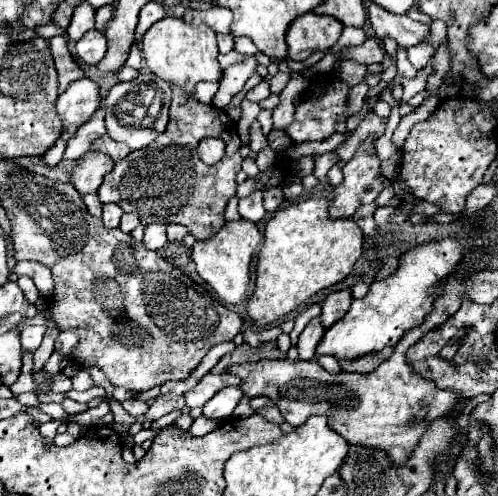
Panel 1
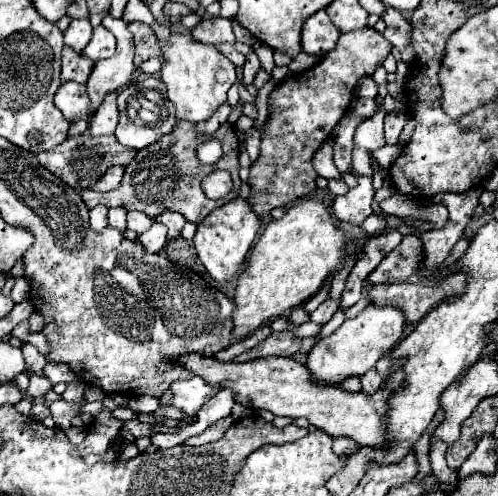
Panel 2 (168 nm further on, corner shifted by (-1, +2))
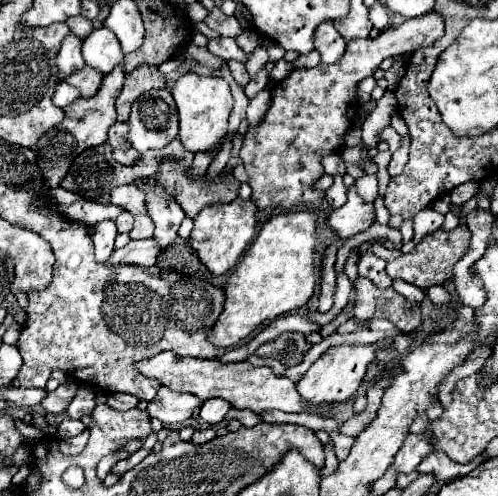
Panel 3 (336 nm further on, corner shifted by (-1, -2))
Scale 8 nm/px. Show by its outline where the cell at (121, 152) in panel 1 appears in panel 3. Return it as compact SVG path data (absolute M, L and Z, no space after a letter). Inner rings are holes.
M179 138L174 139L165 148L160 150L150 150L142 154L141 158L133 164L133 166L123 166L119 162L113 160L111 156L111 146L105 142L101 146L95 146L95 148L89 148L89 150L83 150L77 158L73 158L73 166L69 168L69 174L61 180L61 188L65 190L71 190L87 200L97 200L97 202L103 202L103 204L109 204L109 190L113 186L121 186L121 184L129 184L129 182L135 182L137 178L155 176L158 172L158 163L163 158L171 157L175 160L181 160L183 166L190 166L193 162L195 154L184 149Z

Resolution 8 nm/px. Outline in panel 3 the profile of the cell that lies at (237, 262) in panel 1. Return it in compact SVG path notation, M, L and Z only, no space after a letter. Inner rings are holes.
M233 200L229 204L219 204L219 206L207 206L203 208L197 218L193 220L193 232L189 236L191 248L197 252L199 260L217 276L227 274L231 268L237 266L241 254L245 248L251 244L255 230L257 230L257 208L251 200Z

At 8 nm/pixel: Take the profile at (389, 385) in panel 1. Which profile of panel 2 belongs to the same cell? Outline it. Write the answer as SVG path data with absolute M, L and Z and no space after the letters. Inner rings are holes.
M183 354L173 358L173 364L191 370L195 376L203 378L211 386L231 388L235 394L235 402L247 408L269 410L275 416L307 418L309 424L317 426L319 430L323 430L333 438L349 436L359 446L373 446L373 448L387 446L381 418L385 416L387 410L387 396L393 390L399 390L405 378L403 370L397 368L389 378L387 388L377 390L373 396L367 396L363 392L351 394L337 386L319 386L311 380L311 374L303 364L295 362L293 358L281 358L281 356L265 356L249 362L219 362L215 358L201 354Z

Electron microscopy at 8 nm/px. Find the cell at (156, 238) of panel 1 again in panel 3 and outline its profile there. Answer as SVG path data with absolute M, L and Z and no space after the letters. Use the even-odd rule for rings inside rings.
M155 238L131 240L127 246L115 250L109 258L109 264L137 264L137 266L153 266L159 256L159 244Z

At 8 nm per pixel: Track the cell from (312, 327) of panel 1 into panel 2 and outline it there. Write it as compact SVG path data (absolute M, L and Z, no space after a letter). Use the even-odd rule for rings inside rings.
M325 300L317 310L311 312L311 320L317 322L317 324L325 324L325 322L329 322L331 316L335 314L335 310L339 308L337 304L339 304L339 300Z

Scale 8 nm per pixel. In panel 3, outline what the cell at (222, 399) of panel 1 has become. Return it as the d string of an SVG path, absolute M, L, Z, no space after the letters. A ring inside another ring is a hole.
M211 398L211 400L203 402L199 416L201 416L203 422L207 422L211 426L217 426L217 424L221 424L227 418L229 410L231 410L229 402L225 402L223 398Z

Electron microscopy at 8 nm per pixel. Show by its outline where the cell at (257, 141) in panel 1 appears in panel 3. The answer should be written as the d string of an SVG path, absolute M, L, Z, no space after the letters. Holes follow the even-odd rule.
M261 70L261 72L257 74L257 78L251 80L251 82L245 86L245 94L247 94L247 98L253 98L257 92L261 92L263 88L267 88L267 80L269 80L267 72Z

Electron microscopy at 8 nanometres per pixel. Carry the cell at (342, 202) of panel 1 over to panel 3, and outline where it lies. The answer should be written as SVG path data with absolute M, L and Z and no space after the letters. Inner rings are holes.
M355 186L347 192L347 202L341 208L335 208L327 220L327 224L337 232L341 238L351 238L359 232L365 232L375 220L373 202L365 202Z

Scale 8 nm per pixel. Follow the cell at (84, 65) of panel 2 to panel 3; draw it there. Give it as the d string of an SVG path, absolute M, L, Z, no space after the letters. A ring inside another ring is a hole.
M85 66L83 70L77 70L77 72L69 74L69 78L65 78L65 82L79 88L83 98L89 98L97 92L97 88L101 84L101 78L103 78L103 74L99 70L93 70L91 66Z

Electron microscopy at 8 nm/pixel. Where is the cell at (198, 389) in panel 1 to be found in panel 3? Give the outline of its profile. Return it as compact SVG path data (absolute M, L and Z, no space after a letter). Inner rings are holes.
M161 386L147 410L151 418L161 420L165 426L177 426L189 420L197 406L201 406L201 400L195 394L173 392L167 386Z

